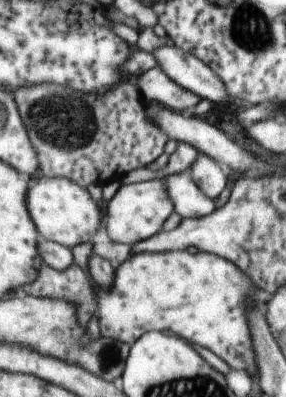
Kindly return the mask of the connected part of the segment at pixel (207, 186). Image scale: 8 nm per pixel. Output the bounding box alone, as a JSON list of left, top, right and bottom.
[187,154,227,199]

